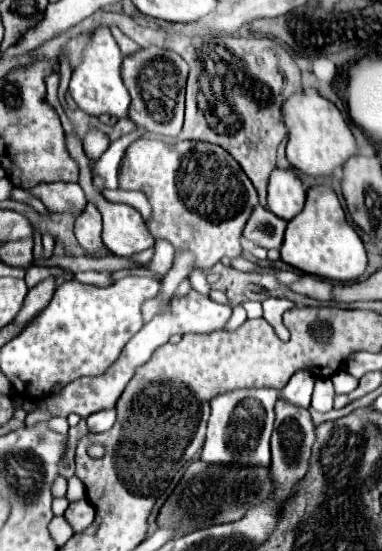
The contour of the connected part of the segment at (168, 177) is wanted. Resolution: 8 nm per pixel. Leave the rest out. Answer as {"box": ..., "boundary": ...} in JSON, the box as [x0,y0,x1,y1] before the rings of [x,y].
{"box":[118,138,258,268],"boundary":[[[138,138],[128,148],[120,162],[118,172],[122,190],[140,190],[142,186],[150,186],[150,206],[152,220],[148,222],[148,230],[154,238],[164,238],[174,244],[174,248],[188,248],[196,254],[196,268],[210,268],[210,258],[238,258],[242,252],[242,230],[244,224],[258,204],[258,194],[242,172],[240,164],[226,154],[216,144],[208,142],[162,142],[156,138]]]}

